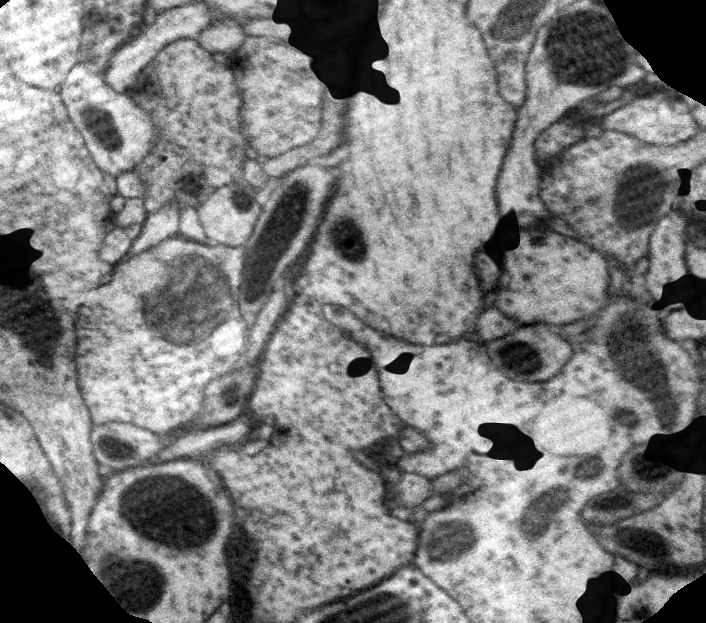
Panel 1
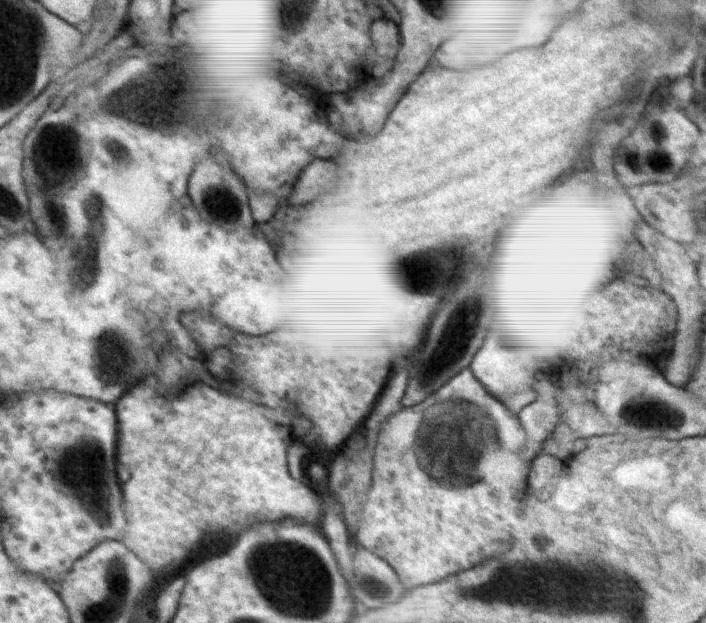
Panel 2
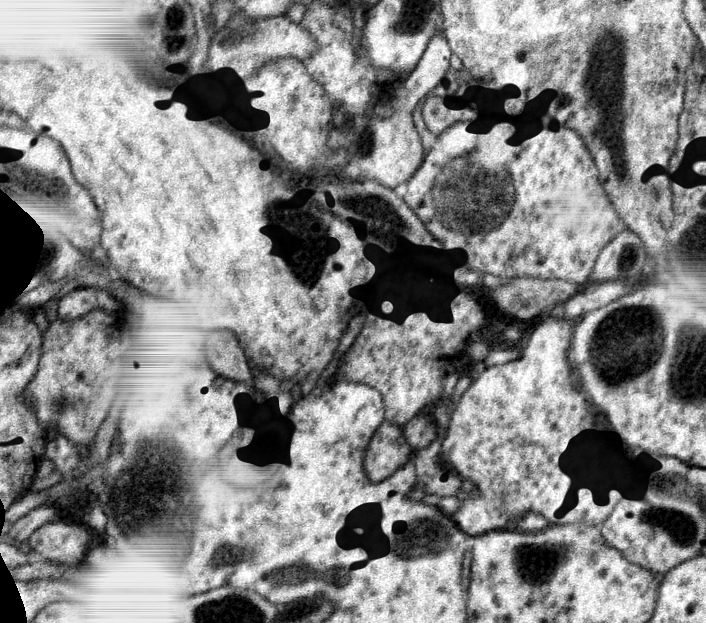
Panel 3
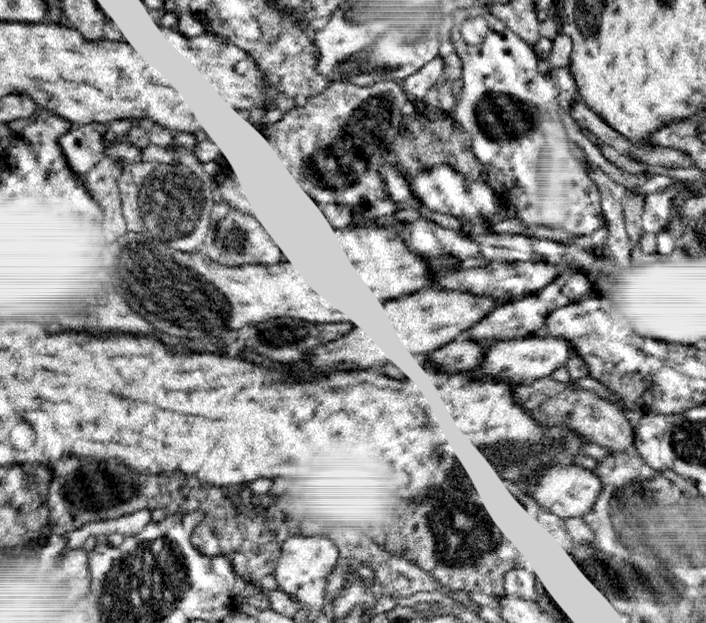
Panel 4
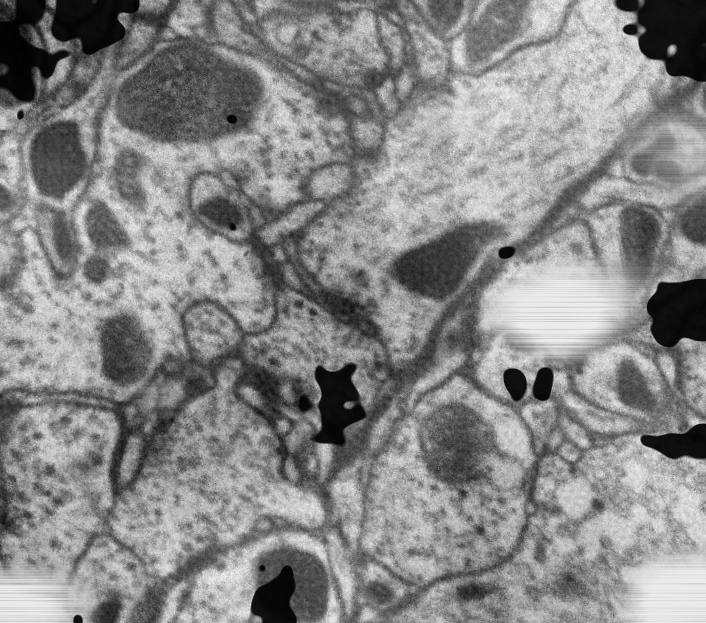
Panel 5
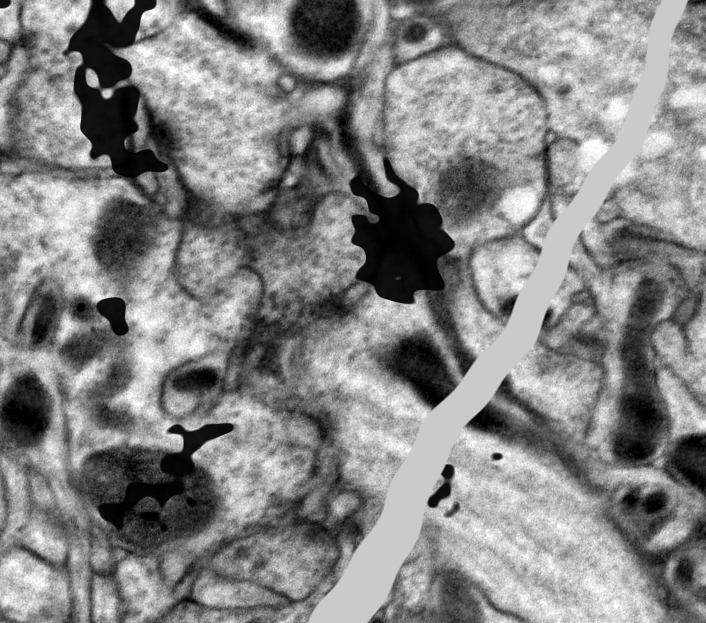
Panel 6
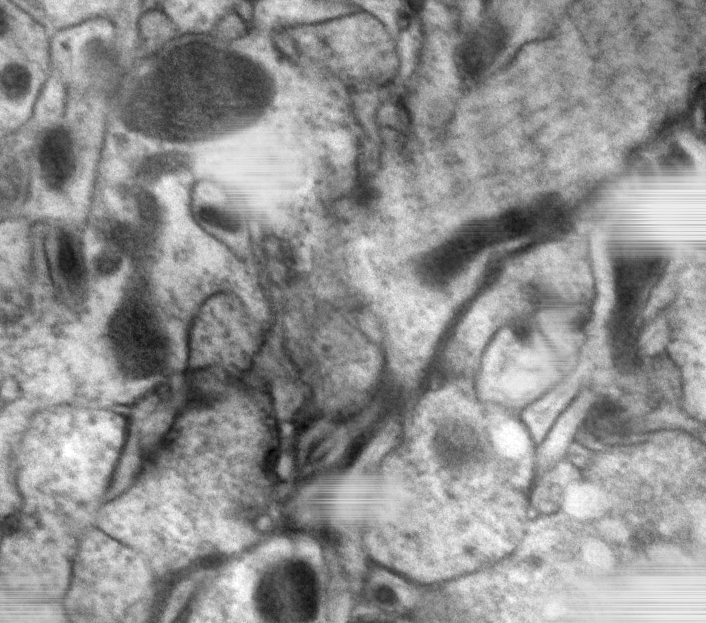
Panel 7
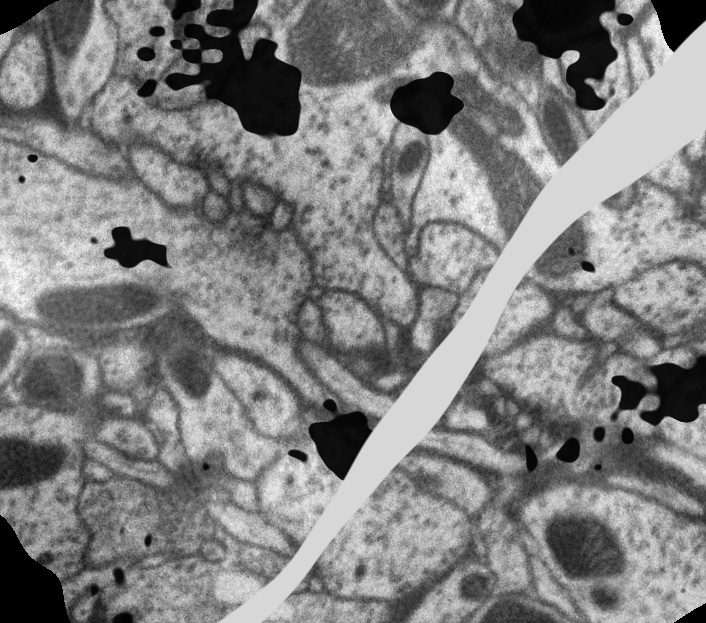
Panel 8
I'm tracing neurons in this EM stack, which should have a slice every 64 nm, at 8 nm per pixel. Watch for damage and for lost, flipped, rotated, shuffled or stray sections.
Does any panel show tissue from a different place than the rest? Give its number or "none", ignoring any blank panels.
4

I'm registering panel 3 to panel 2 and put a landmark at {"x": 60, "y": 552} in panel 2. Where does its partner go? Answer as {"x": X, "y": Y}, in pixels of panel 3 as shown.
{"x": 621, "y": 577}

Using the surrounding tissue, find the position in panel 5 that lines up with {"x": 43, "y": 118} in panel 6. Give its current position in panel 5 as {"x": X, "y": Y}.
{"x": 36, "y": 449}

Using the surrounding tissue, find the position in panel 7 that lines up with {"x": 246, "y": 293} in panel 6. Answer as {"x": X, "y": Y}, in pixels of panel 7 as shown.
{"x": 259, "y": 309}

